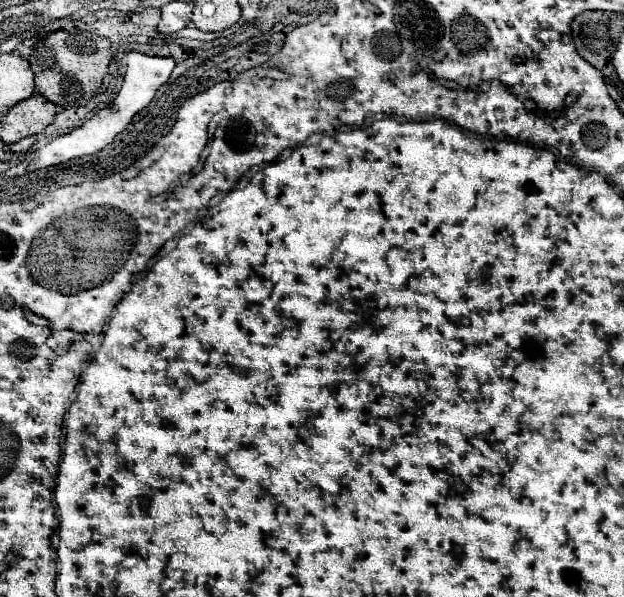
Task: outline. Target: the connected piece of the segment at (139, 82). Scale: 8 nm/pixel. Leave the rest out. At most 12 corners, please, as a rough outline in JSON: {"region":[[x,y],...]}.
{"region":[[128,53],[124,83],[92,119],[44,137],[48,167],[94,155],[154,99],[172,57]]}

